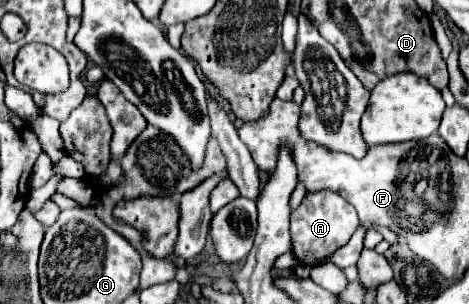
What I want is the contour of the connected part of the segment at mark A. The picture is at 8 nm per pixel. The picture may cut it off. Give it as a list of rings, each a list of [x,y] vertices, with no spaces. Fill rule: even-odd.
[[[318,191],[318,193],[306,193],[300,207],[292,213],[290,225],[292,225],[290,227],[292,251],[296,259],[302,265],[316,265],[352,237],[352,233],[360,225],[360,219],[356,215],[356,209],[348,201],[344,201],[338,193]]]

